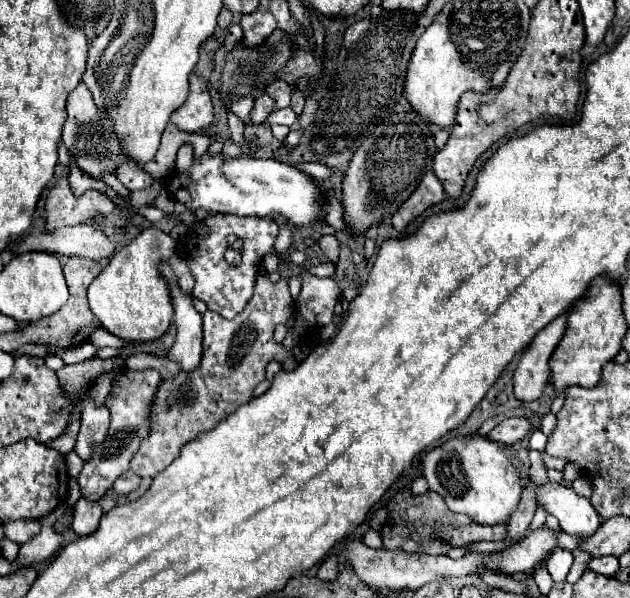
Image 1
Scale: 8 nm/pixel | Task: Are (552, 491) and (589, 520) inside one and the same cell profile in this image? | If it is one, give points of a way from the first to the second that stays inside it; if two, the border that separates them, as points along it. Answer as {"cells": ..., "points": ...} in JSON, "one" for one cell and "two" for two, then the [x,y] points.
{"cells":"one","points":[[572,509]]}

